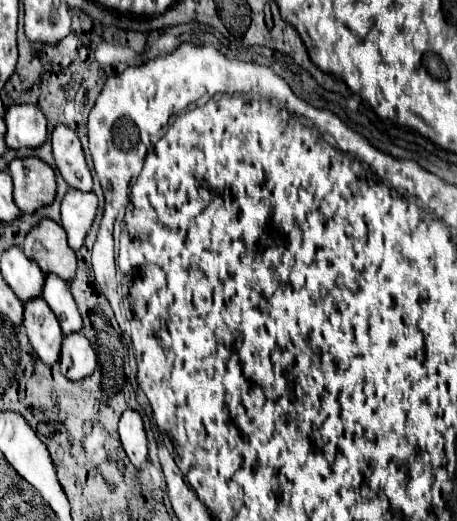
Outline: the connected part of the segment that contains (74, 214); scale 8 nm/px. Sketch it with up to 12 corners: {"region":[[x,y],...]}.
{"region":[[68,188],[60,212],[68,244],[80,250],[96,216],[94,192]]}

